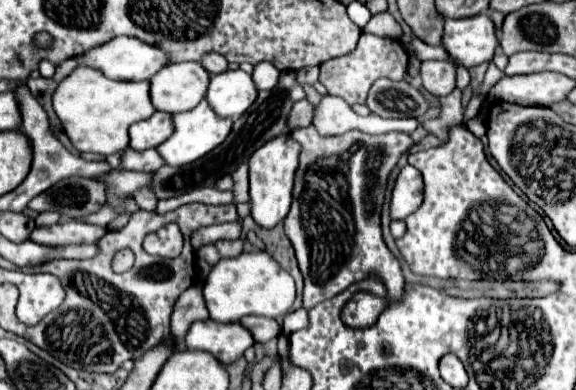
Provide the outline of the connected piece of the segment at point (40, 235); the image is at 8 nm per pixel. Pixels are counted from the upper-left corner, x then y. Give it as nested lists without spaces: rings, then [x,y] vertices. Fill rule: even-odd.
[[[66,222],[54,224],[50,228],[36,228],[30,236],[32,242],[42,246],[68,246],[68,244],[94,244],[106,234],[106,228],[92,226],[84,222]]]

